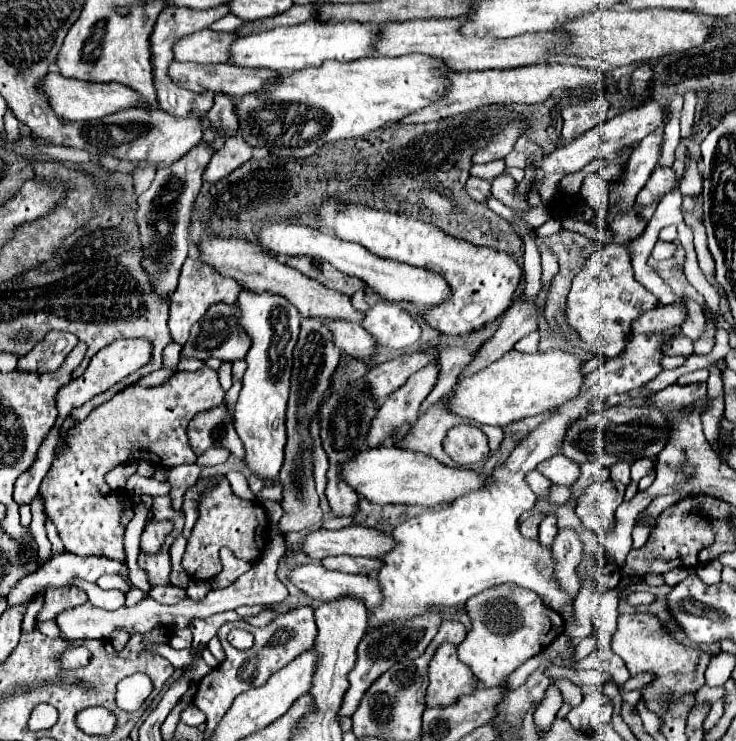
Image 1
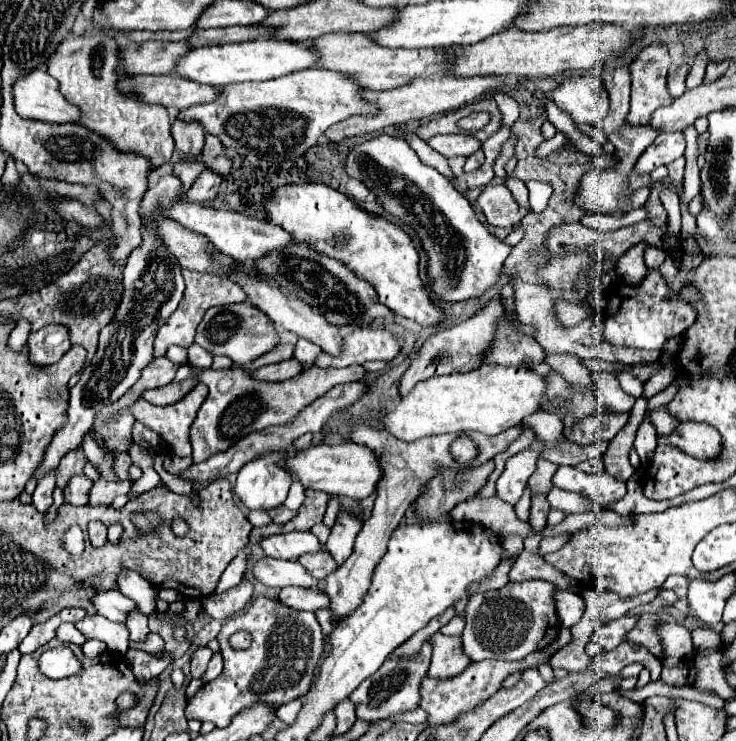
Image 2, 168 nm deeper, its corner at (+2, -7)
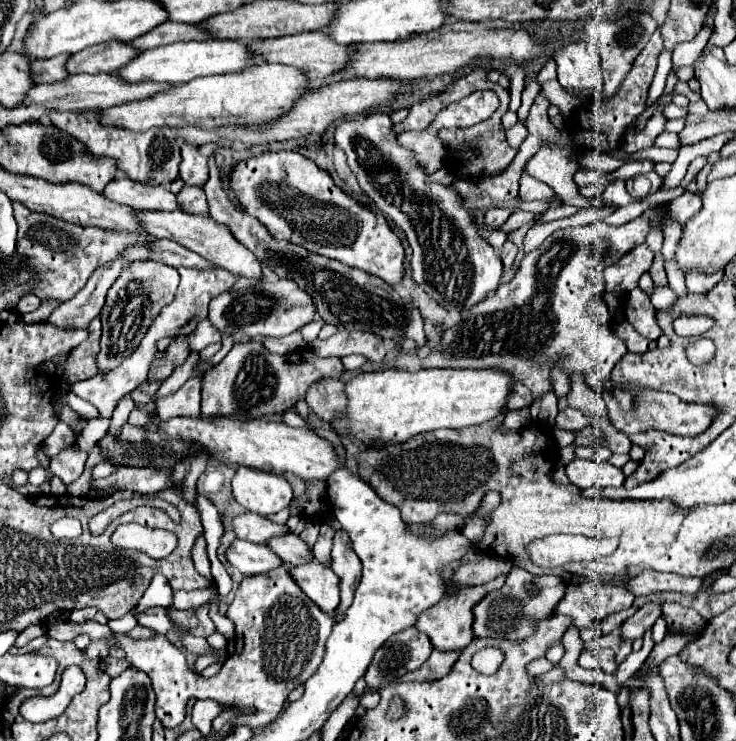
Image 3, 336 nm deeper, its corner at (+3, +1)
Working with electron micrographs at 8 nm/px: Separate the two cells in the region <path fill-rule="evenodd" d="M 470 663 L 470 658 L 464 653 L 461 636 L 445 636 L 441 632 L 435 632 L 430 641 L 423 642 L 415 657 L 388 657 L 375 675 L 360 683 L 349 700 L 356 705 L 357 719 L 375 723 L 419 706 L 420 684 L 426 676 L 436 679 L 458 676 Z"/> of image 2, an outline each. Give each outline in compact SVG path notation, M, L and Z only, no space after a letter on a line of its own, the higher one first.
M435 632L430 638L433 653L427 676L436 679L445 679L458 676L471 663L468 655L464 653L461 636L445 636Z
M423 642L415 657L388 657L375 675L369 676L352 692L349 700L356 705L357 719L368 723L388 719L390 715L415 709L421 703L420 684L427 676L431 664L432 643Z

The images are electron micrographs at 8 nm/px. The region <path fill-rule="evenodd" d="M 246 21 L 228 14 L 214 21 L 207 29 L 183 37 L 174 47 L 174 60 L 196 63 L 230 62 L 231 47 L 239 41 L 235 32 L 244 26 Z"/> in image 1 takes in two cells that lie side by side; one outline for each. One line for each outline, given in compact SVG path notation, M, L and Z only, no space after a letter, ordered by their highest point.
M230 13L227 16L225 15L225 17L222 17L222 19L214 21L214 23L210 25L208 29L212 29L212 31L218 31L219 33L232 33L237 29L243 27L245 23L246 21L243 21L243 19L236 17L235 15L233 15L233 13Z
M202 29L183 37L174 47L174 60L196 63L230 62L231 47L239 41L236 32L219 33Z

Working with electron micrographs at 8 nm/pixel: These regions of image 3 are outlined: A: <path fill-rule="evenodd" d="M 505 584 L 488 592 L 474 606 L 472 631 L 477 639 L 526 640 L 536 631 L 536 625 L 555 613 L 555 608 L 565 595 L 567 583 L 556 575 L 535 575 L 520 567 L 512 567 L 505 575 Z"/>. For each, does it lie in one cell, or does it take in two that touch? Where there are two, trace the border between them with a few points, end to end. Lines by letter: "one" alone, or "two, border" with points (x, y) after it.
A: one

